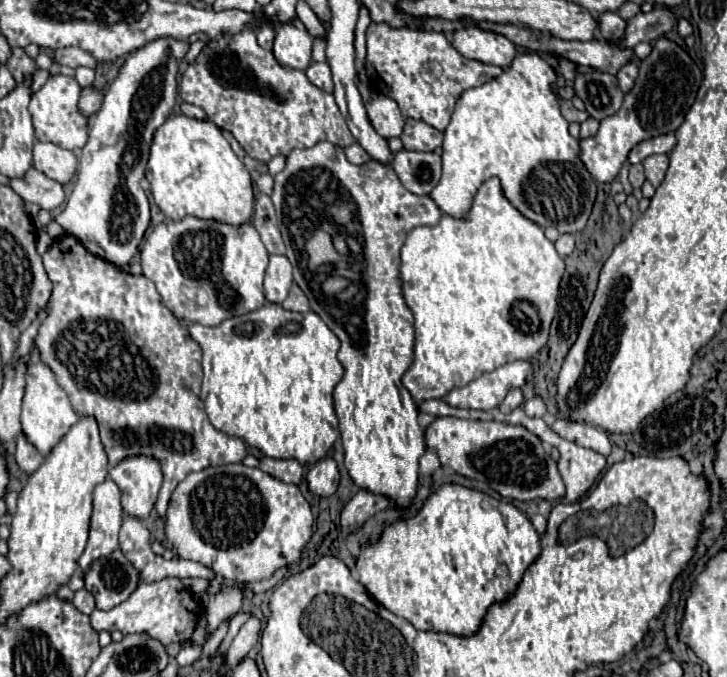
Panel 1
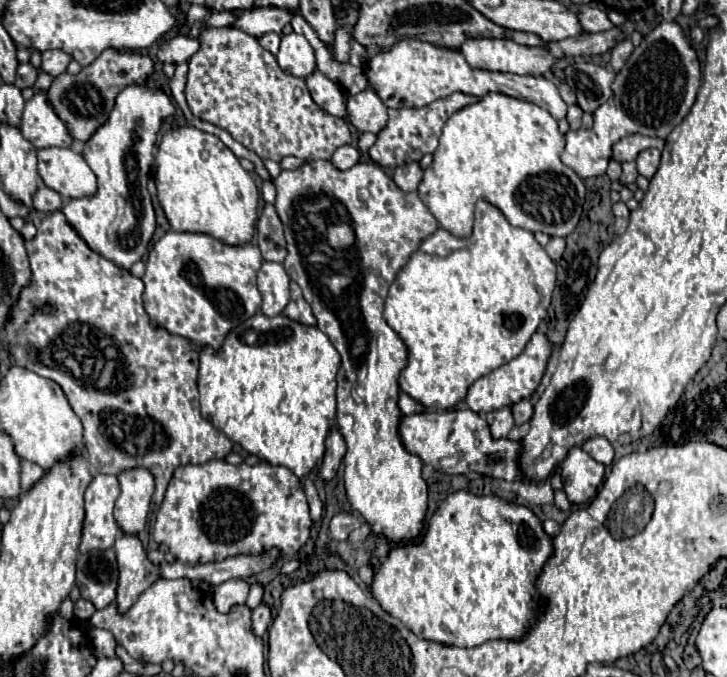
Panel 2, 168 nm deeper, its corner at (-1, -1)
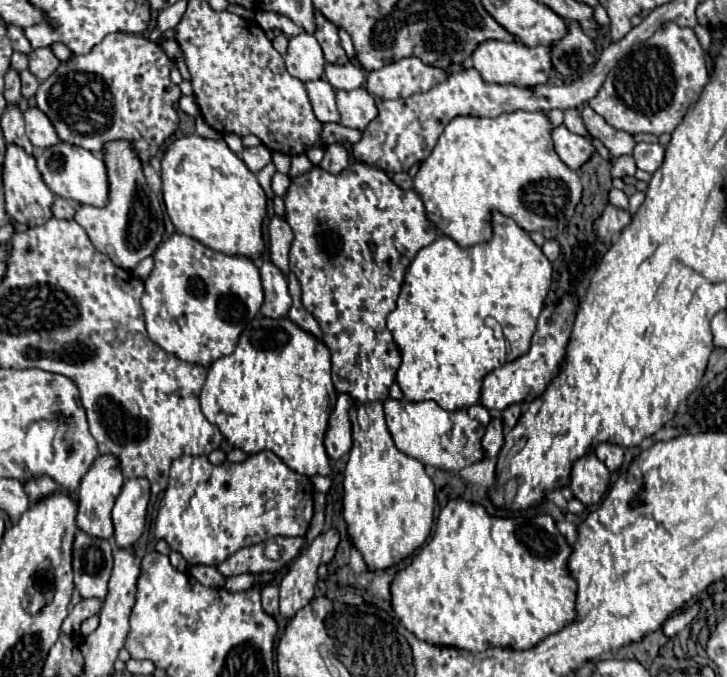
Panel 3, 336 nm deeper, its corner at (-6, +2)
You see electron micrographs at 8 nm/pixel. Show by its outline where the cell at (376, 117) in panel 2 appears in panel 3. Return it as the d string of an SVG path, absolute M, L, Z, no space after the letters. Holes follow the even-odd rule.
M364 87L352 91L336 91L336 105L340 111L340 123L360 131L378 115L376 101Z

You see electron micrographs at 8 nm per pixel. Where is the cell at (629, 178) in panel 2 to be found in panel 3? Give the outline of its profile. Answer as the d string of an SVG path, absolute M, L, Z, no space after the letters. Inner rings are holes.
M622 155L612 161L612 177L634 175L634 171L636 171L636 163L634 163L632 155Z

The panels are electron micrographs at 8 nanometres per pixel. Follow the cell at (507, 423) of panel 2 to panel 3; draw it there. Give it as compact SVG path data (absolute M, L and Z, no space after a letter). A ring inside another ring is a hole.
M494 417L490 421L490 425L486 427L486 433L482 437L482 449L484 449L484 457L492 459L498 455L500 447L504 443L504 431L502 431L502 419Z

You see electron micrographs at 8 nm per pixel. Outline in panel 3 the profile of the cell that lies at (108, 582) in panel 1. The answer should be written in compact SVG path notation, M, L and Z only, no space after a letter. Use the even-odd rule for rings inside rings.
M82 531L76 533L72 545L72 571L74 587L80 591L82 599L106 597L112 563L112 547L106 539L90 537Z

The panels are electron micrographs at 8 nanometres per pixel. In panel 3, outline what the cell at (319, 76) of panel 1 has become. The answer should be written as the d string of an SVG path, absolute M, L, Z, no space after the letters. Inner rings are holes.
M308 81L306 83L306 91L314 109L314 115L318 117L320 123L328 123L328 121L338 121L340 113L336 109L336 99L334 99L334 87L324 81Z

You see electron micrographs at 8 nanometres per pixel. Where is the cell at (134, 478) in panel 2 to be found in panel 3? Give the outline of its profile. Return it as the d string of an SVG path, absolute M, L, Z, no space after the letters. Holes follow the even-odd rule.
M128 479L116 497L112 509L114 541L120 549L128 549L144 531L146 507L150 499L150 483L146 479Z

